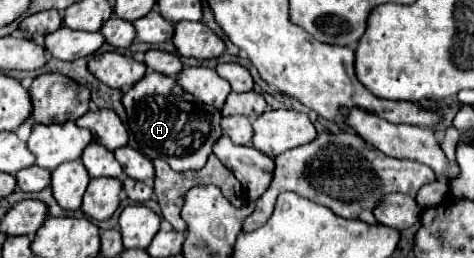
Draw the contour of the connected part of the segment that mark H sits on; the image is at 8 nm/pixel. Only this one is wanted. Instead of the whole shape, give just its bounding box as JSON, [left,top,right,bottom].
[121,72,223,172]

